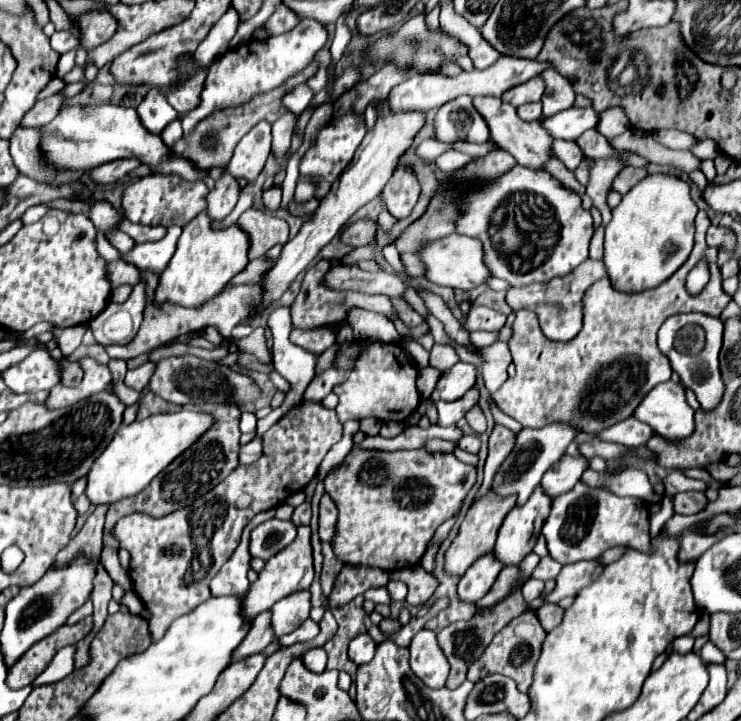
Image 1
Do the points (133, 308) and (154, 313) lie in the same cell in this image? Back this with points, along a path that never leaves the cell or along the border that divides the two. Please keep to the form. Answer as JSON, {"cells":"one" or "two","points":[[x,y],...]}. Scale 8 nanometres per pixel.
{"cells":"two","points":[[105,347],[129,344],[139,331],[144,318],[144,305],[146,304],[144,283],[141,282]]}

